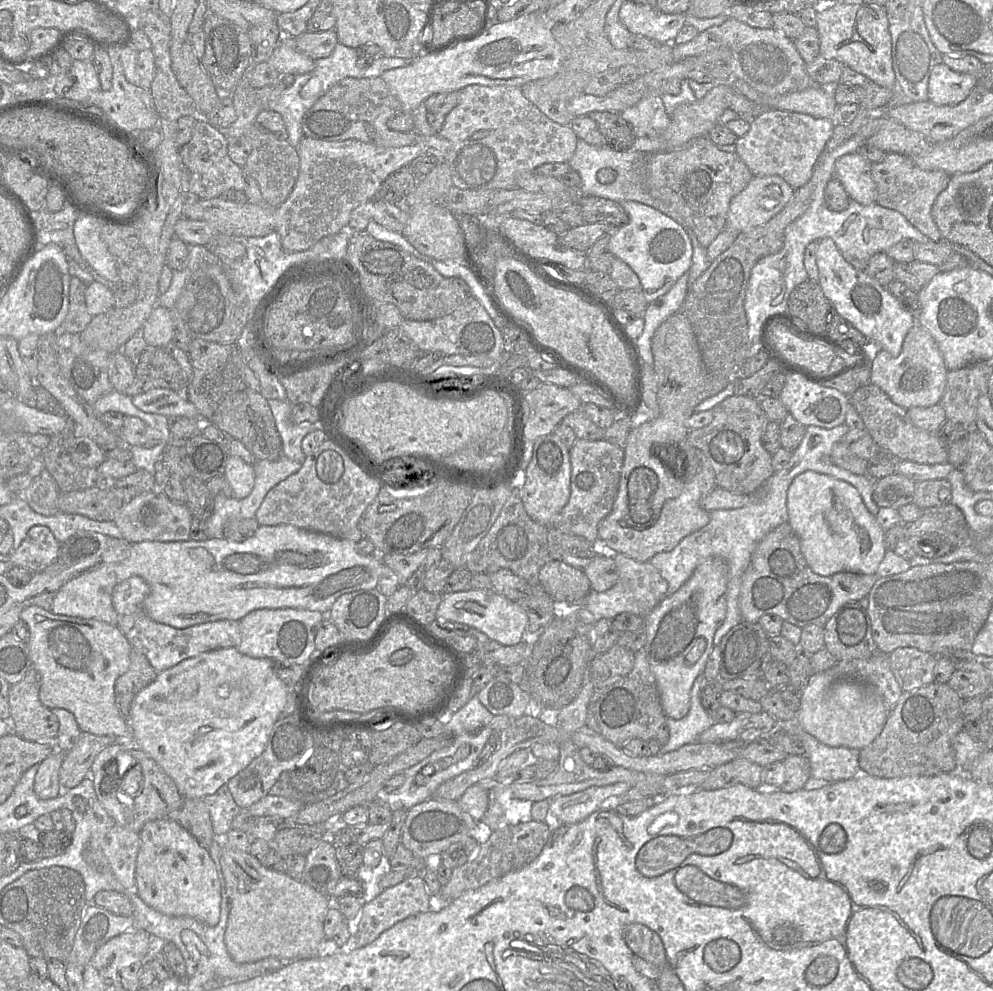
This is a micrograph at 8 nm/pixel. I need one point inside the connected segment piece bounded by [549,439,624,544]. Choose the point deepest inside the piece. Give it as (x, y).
(596, 466)

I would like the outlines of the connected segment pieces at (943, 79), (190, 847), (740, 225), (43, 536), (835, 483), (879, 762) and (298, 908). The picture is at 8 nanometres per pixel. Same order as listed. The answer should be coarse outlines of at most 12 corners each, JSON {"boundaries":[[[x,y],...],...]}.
{"boundaries":[[[943,63],[930,74],[927,101],[959,104],[977,76]],[[169,818],[141,831],[136,893],[168,916],[220,920],[208,849]],[[753,176],[731,200],[726,227],[767,223],[794,189],[779,176]],[[34,526],[7,555],[15,567],[38,573],[60,545],[47,527]],[[793,480],[788,523],[813,572],[875,574],[885,530],[851,484]],[[947,683],[903,691],[860,774],[958,772],[962,702]],[[222,846],[225,945],[252,963],[319,957],[332,899]]]}

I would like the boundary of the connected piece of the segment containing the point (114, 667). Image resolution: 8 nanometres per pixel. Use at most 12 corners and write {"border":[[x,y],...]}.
{"border":[[39,606],[19,618],[41,703],[82,732],[132,740],[117,625]]}

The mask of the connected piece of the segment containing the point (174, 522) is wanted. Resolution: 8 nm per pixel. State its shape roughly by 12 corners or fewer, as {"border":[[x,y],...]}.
{"border":[[160,488],[113,522],[130,543],[190,540],[192,515]]}

